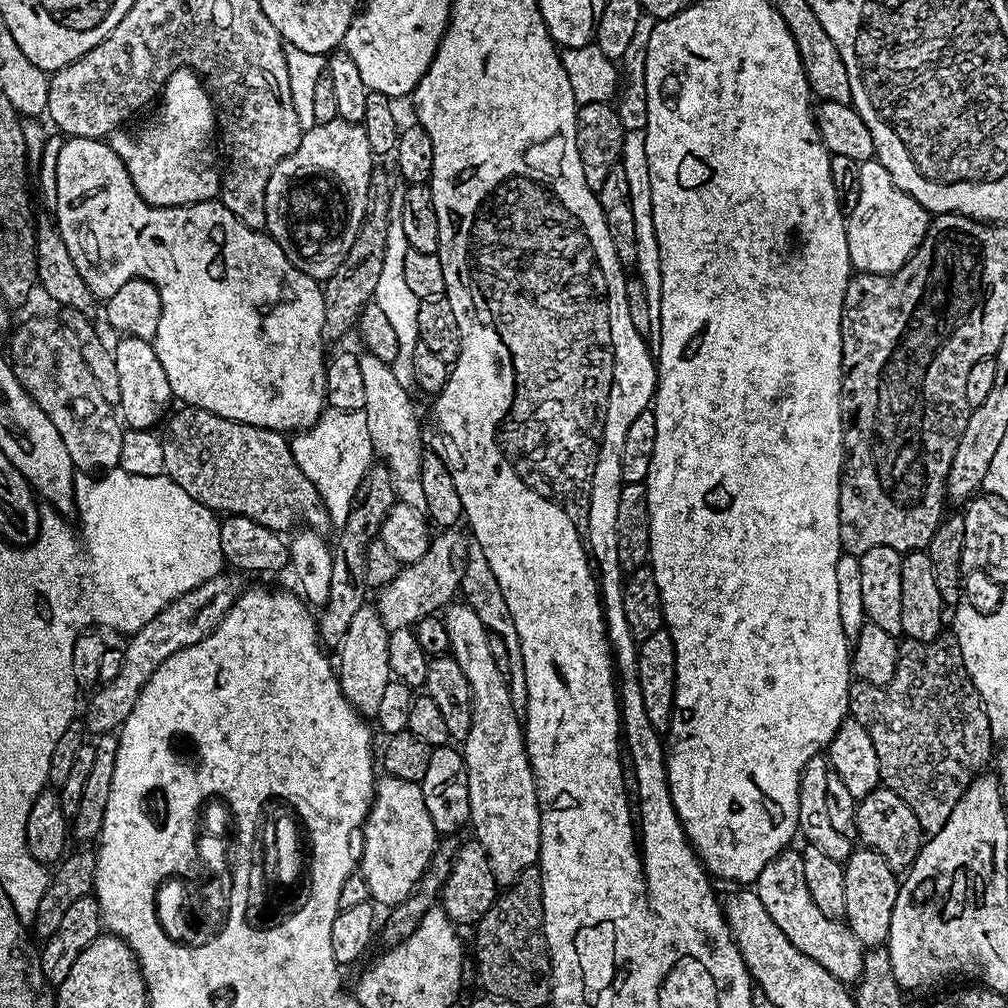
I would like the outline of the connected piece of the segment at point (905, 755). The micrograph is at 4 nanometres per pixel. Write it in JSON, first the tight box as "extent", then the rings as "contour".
{"extent":[848,634,994,834],"contour":[[[941,634],[930,642],[905,639],[894,678],[883,688],[853,679],[848,687],[848,710],[874,742],[880,784],[914,810],[924,834],[946,826],[962,794],[994,756],[994,737],[984,703],[951,634]]]}

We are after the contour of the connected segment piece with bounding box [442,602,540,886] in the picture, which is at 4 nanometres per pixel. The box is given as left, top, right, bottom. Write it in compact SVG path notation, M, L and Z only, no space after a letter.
M465 602L456 603L449 603L442 615L450 634L450 655L456 659L458 666L462 666L462 674L466 674L466 682L470 682L472 691L470 734L466 734L462 741L462 755L466 762L466 778L470 790L468 819L471 827L476 827L474 838L482 846L482 850L486 850L486 858L497 885L507 886L514 883L524 868L533 867L540 859L540 807L536 797L536 779L524 745L522 716L514 712L508 678L498 671L494 662L488 628L482 624L470 605Z

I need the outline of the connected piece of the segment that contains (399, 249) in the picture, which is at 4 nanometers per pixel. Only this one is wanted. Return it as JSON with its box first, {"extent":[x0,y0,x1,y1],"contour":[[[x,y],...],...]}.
{"extent":[372,184,420,389],"contour":[[[396,184],[392,187],[390,221],[386,232],[385,261],[382,262],[381,277],[378,278],[372,300],[385,313],[398,339],[398,353],[391,364],[394,378],[401,383],[403,388],[411,389],[414,386],[414,348],[420,341],[420,335],[418,334],[418,306],[420,300],[416,294],[411,293],[411,289],[408,288],[406,278],[403,275],[403,263],[406,262],[406,254],[410,249],[406,234],[403,233],[402,205],[405,190],[406,186],[402,184]]]}

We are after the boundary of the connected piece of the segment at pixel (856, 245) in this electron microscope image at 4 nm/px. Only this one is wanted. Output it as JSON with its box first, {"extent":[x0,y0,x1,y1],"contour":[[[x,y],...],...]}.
{"extent":[846,158,930,276],"contour":[[[873,158],[863,161],[858,174],[858,206],[847,213],[846,227],[848,230],[848,249],[850,262],[857,273],[873,272],[887,276],[889,272],[898,271],[912,256],[912,251],[922,242],[930,223],[930,214],[910,194],[906,194],[890,178],[886,166]]]}

